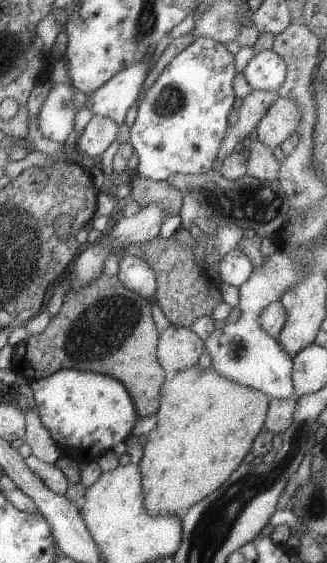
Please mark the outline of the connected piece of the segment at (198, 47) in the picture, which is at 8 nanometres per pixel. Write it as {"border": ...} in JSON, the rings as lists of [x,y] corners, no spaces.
{"border":[[[196,37],[176,54],[138,99],[136,117],[127,139],[138,156],[133,174],[161,181],[170,174],[186,176],[210,170],[228,130],[227,116],[235,97],[232,92],[235,74],[232,54],[211,38]]]}

